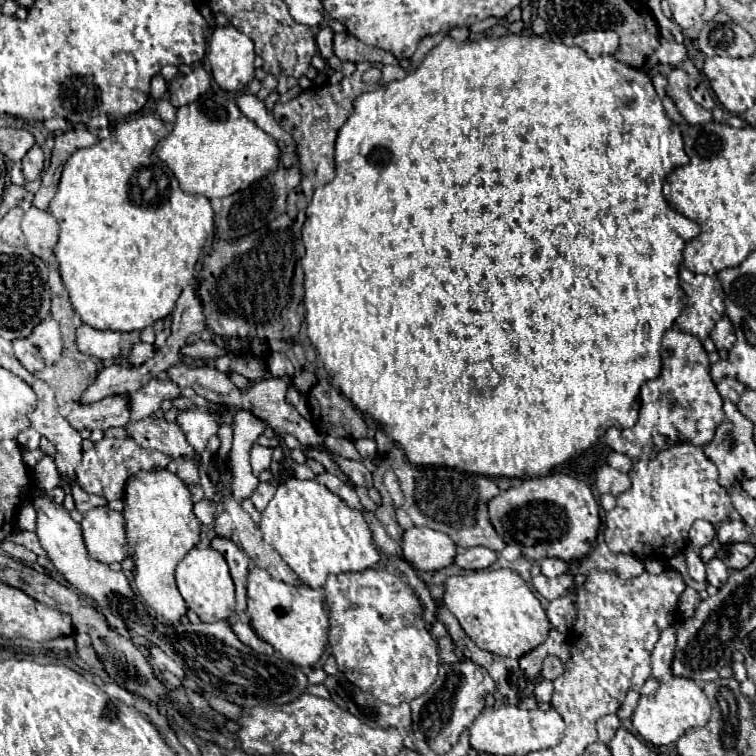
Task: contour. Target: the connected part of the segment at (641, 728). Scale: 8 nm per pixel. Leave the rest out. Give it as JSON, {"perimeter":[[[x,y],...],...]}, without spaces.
{"perimeter":[[[667,676],[661,680],[659,690],[653,696],[641,696],[637,708],[633,710],[631,722],[635,732],[653,746],[669,746],[677,742],[683,734],[693,728],[703,728],[711,716],[711,706],[707,696],[703,694],[701,686],[693,680]]]}

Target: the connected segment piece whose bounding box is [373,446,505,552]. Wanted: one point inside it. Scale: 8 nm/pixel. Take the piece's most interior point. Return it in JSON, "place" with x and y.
{"place":[454,502]}

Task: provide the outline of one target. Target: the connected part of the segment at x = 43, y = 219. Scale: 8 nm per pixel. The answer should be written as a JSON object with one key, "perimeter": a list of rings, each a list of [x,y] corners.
{"perimeter":[[[31,206],[21,222],[21,230],[27,238],[27,250],[39,256],[41,260],[49,260],[53,256],[53,246],[57,244],[59,224],[49,214],[35,206]]]}

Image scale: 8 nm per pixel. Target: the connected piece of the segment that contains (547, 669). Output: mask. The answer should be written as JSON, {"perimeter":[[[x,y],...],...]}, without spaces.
{"perimeter":[[[547,656],[545,662],[543,662],[543,672],[541,676],[545,680],[555,680],[557,676],[563,674],[563,662],[557,658],[557,656]]]}

